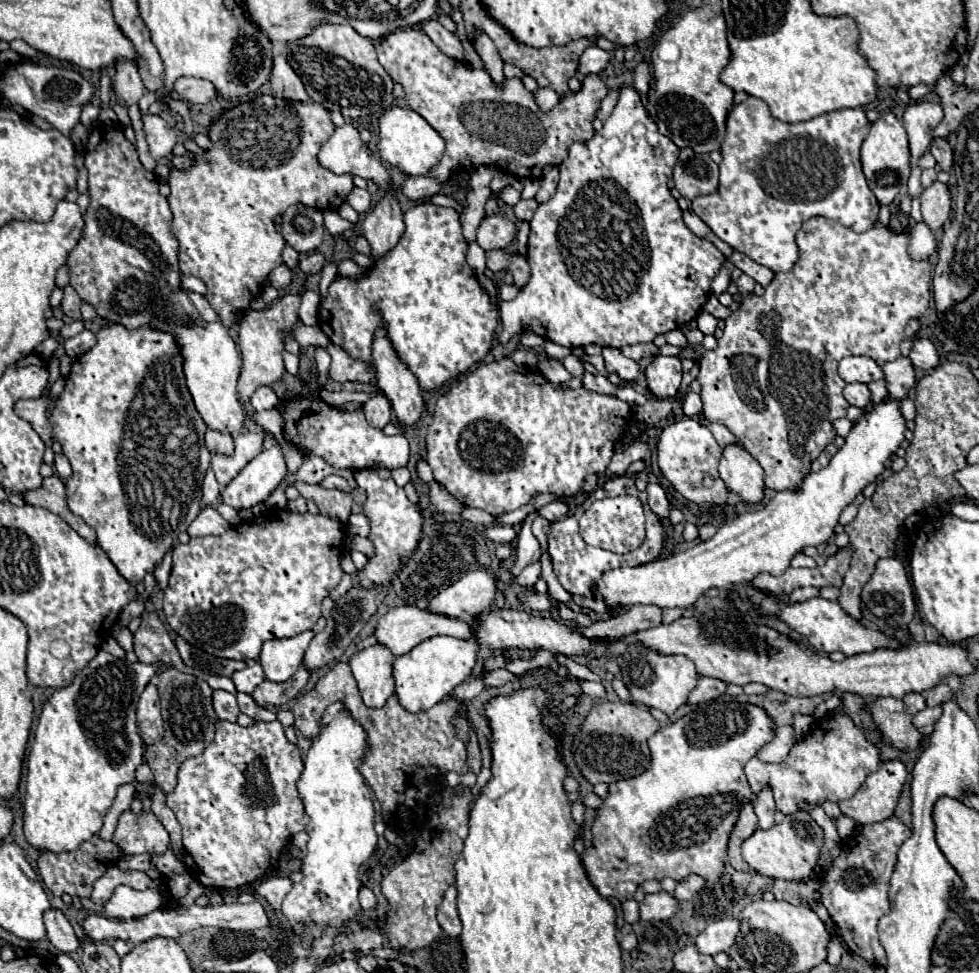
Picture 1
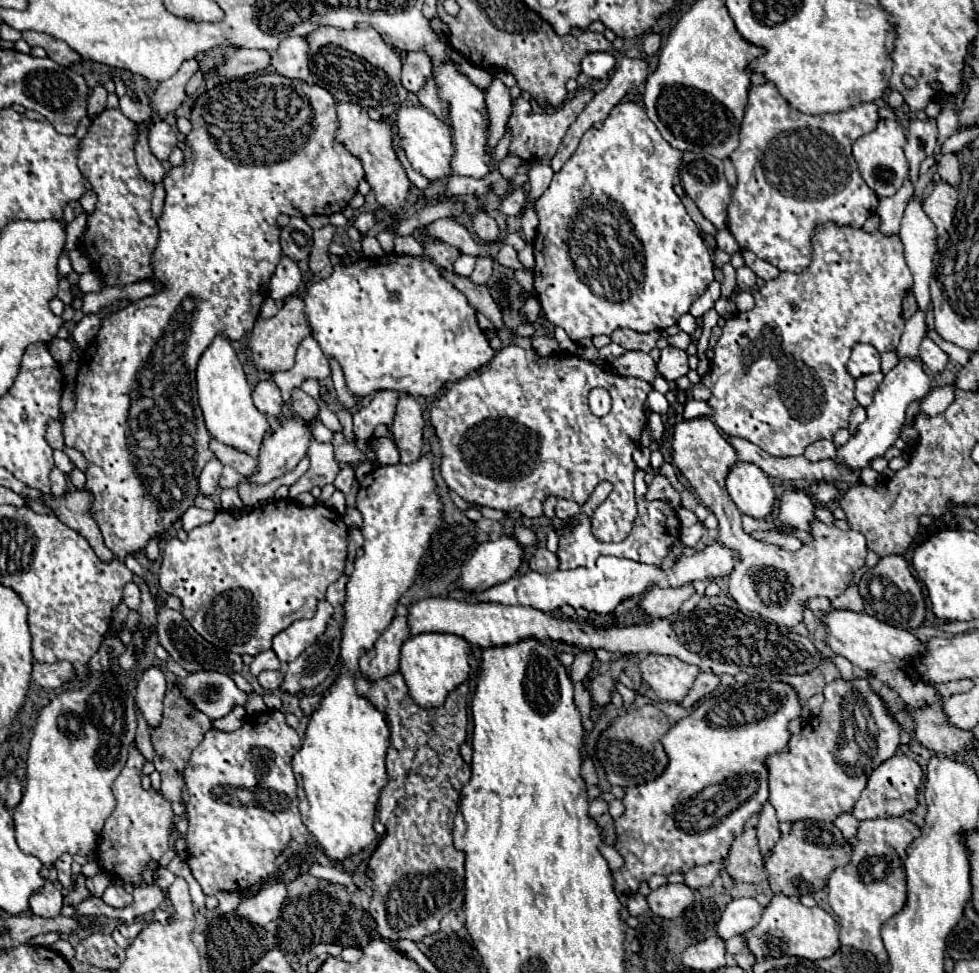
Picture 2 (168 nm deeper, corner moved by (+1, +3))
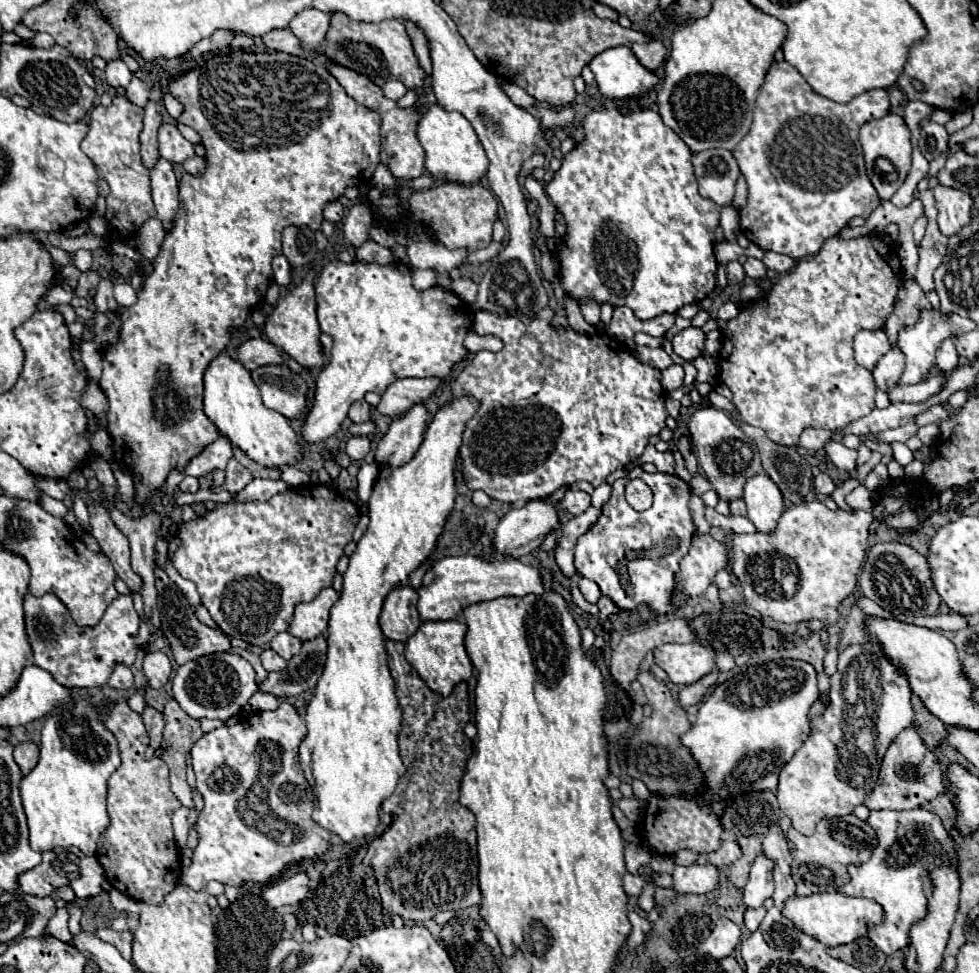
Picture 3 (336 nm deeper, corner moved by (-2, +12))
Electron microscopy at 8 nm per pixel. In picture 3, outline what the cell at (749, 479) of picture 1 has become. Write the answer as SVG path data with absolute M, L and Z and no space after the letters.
M755 474L743 486L747 516L759 532L771 532L783 512L783 496L767 474Z

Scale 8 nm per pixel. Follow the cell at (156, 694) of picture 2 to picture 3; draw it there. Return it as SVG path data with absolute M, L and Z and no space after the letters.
M147 652L143 660L143 672L153 690L161 690L171 676L171 662L163 652Z

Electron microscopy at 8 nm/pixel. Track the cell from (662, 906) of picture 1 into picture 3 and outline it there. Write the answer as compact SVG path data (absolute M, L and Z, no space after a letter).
M693 864L689 868L683 868L683 866L677 866L673 870L673 890L677 894L705 894L705 892L711 892L719 878L721 878L721 872L715 868L715 866L699 866L699 864Z

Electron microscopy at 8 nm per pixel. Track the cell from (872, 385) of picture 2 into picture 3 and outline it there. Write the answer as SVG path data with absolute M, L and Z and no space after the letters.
M891 348L879 362L877 366L871 370L875 386L881 390L889 390L891 386L897 384L901 372L905 368L905 358L899 352L899 348Z

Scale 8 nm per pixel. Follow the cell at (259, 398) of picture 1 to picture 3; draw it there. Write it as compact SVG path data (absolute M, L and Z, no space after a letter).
M261 366L261 368L257 368L257 370L251 372L251 378L257 384L257 388L261 390L263 404L267 408L283 414L285 418L299 418L299 416L305 414L305 410L307 410L307 402L305 402L307 384L289 366Z

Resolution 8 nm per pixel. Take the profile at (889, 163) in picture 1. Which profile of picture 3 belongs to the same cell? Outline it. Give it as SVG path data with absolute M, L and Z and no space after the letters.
M889 112L879 120L871 120L861 126L859 142L863 148L869 180L873 182L879 198L889 200L895 194L895 190L903 184L911 166L911 132L905 120L895 112Z

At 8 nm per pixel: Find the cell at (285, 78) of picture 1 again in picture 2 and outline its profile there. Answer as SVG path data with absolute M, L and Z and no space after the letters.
M286 37L278 49L272 53L272 67L276 73L290 79L308 79L310 77L310 55L308 55L308 37Z

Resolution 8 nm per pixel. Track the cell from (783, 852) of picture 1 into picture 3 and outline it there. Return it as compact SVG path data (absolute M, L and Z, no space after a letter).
M853 814L839 818L823 818L811 836L805 836L795 828L789 828L787 838L789 842L795 844L793 862L791 862L793 880L797 884L801 882L809 886L813 892L835 892L841 884L849 880L847 864L867 862L877 842L875 830L867 822L855 818Z

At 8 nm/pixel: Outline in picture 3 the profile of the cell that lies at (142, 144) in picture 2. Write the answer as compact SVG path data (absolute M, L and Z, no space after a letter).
M159 158L157 164L151 168L151 190L153 190L157 218L163 222L165 230L169 230L171 222L179 210L177 178L173 174L169 160Z

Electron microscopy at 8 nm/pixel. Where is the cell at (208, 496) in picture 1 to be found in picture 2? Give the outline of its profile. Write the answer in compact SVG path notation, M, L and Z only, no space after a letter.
M212 457L212 459L204 465L204 469L202 469L200 477L198 477L200 493L204 493L204 495L212 495L212 493L218 489L220 473L222 473L222 463L220 463L216 457Z

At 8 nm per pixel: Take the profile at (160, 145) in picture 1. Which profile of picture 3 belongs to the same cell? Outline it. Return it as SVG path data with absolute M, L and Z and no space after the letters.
M161 124L159 128L159 154L169 162L181 164L187 158L193 158L193 146L187 142L175 124Z

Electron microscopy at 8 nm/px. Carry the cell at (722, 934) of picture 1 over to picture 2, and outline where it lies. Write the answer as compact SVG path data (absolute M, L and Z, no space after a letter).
M744 897L744 899L734 899L732 903L726 905L720 921L718 921L718 935L726 939L734 935L742 935L748 929L756 927L762 917L762 907L756 899Z

